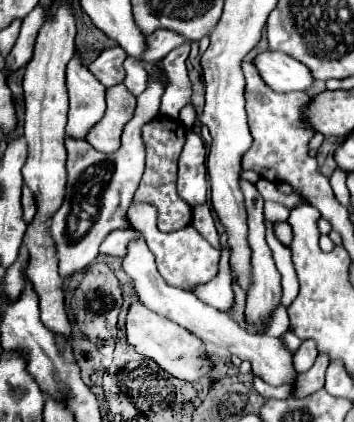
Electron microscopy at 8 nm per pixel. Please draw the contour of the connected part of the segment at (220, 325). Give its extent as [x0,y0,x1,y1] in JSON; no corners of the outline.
[123,239,297,385]

